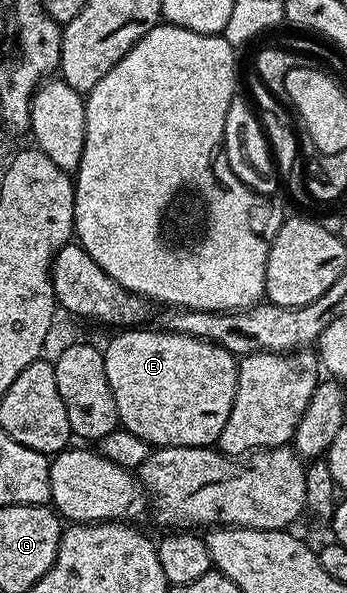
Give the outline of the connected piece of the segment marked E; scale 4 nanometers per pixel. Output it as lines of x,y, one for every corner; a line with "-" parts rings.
126,329
118,333
107,347
104,347
104,369
108,373
108,385
112,385
112,397
116,397
116,413
119,424
125,430
136,433
146,443
154,447
214,447
220,433
224,429
224,421
228,421
228,413
232,413
232,401
238,388
238,359
231,351
220,345
210,343
207,339
197,339
191,335
181,335
161,329

